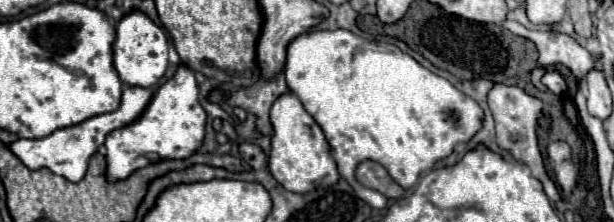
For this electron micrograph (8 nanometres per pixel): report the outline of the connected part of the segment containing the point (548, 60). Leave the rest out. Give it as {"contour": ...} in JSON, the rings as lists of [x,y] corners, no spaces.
{"contour":[[[512,20],[503,21],[503,27],[509,28],[515,35],[527,37],[537,45],[539,61],[537,65],[547,69],[551,65],[565,65],[581,81],[593,69],[593,57],[587,49],[577,45],[577,41],[563,33],[553,31],[530,31],[520,23]]]}

